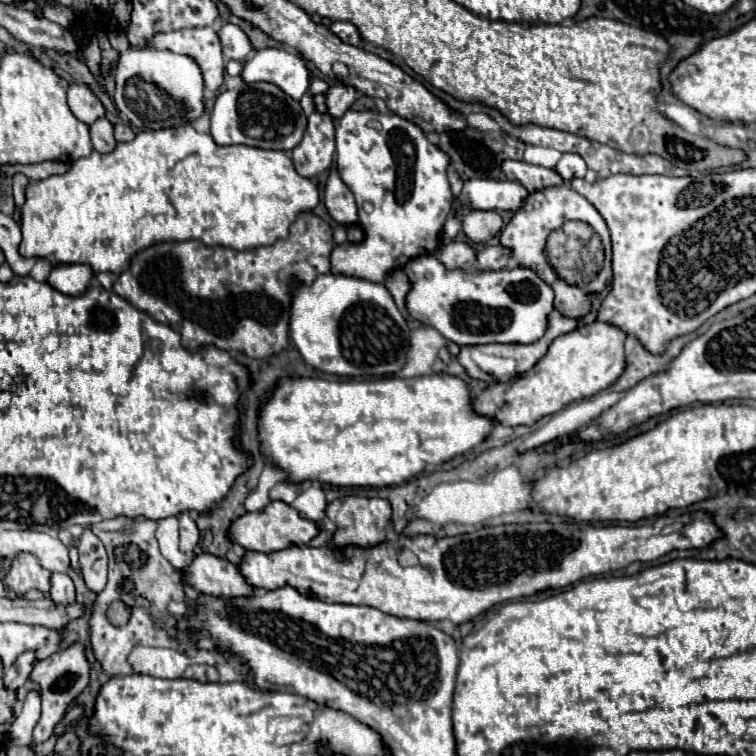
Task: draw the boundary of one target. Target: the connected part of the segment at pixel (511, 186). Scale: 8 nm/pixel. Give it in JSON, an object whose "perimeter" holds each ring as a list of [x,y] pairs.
{"perimeter":[[[467,180],[461,194],[455,198],[455,208],[453,212],[459,216],[463,210],[471,208],[471,210],[511,210],[517,212],[525,198],[529,196],[529,192],[525,192],[525,188],[519,182],[509,182],[509,180]]]}

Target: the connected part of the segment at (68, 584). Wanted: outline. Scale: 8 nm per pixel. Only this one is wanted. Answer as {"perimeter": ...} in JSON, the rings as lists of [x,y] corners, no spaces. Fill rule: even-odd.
{"perimeter":[[[53,572],[51,574],[51,600],[55,604],[73,604],[75,602],[75,586],[67,574]]]}

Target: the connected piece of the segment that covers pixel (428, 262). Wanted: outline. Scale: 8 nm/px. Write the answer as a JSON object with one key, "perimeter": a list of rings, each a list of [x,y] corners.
{"perimeter":[[[433,254],[417,256],[405,264],[405,272],[411,280],[411,292],[407,294],[409,314],[425,326],[435,326],[447,340],[459,346],[473,344],[531,344],[537,342],[547,328],[547,316],[553,310],[553,290],[529,268],[491,270],[491,272],[461,272],[445,270],[445,266]]]}

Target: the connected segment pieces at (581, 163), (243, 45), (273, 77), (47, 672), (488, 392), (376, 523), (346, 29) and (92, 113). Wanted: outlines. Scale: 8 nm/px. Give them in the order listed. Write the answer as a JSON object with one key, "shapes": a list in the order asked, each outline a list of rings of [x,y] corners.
{"shapes":[[[[573,152],[563,154],[561,160],[559,160],[559,164],[555,168],[557,168],[557,172],[561,172],[561,176],[563,176],[565,182],[569,182],[573,176],[581,176],[583,178],[585,172],[587,172],[585,160],[579,154],[573,154]]],[[[223,24],[219,30],[219,40],[223,46],[223,54],[231,60],[247,60],[251,54],[251,42],[247,38],[247,34],[235,26],[235,24]]],[[[263,48],[253,54],[243,66],[241,78],[245,82],[271,82],[279,86],[293,100],[301,100],[301,96],[309,88],[309,70],[303,60],[281,48]]],[[[73,644],[57,654],[53,654],[49,660],[43,660],[39,664],[35,664],[35,668],[31,670],[31,676],[29,676],[35,684],[41,686],[41,692],[43,692],[43,712],[41,712],[41,718],[39,722],[35,724],[35,730],[33,730],[33,742],[45,742],[55,724],[63,718],[63,714],[67,712],[67,706],[71,700],[77,698],[79,692],[83,692],[83,688],[89,684],[89,664],[87,664],[87,658],[85,658],[85,652],[83,652],[83,646],[81,644]]],[[[593,322],[569,334],[555,338],[547,354],[525,374],[509,382],[497,382],[473,398],[473,410],[481,416],[493,418],[501,426],[533,426],[543,416],[555,414],[567,404],[609,388],[625,370],[623,356],[625,332],[617,326]]],[[[343,496],[327,506],[327,516],[337,524],[337,532],[331,544],[379,544],[385,540],[385,526],[391,522],[391,504],[385,498]]],[[[333,22],[331,24],[331,32],[337,34],[347,44],[353,44],[353,46],[361,44],[361,34],[359,34],[359,30],[351,22]]],[[[73,84],[67,90],[67,104],[75,118],[79,118],[85,124],[93,124],[93,120],[105,116],[105,108],[101,100],[85,86],[85,84]]]]}

